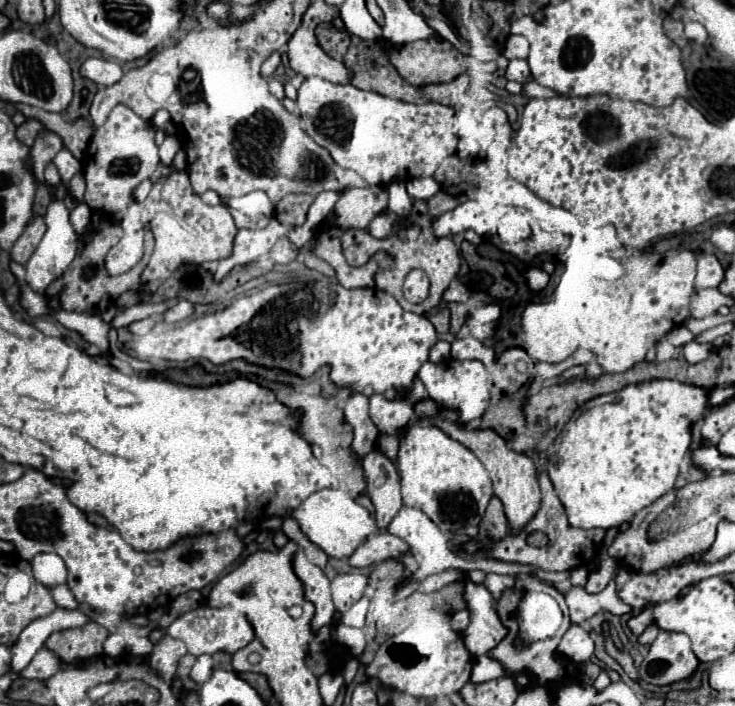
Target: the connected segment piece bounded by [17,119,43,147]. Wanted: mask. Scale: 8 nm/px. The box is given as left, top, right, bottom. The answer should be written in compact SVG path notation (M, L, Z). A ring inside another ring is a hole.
M27 119L27 121L17 129L17 137L21 137L21 141L25 141L25 143L31 147L41 127L43 127L43 125L41 125L39 121L35 121L35 119Z

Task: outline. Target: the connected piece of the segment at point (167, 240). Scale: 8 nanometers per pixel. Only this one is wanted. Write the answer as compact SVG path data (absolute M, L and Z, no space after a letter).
M177 171L171 173L165 181L153 185L149 197L143 203L141 221L145 227L151 227L155 235L155 249L151 261L141 277L141 287L147 293L155 293L157 287L167 277L171 277L181 263L205 263L229 257L237 233L229 211L223 205L205 205L201 197L193 191L187 173Z

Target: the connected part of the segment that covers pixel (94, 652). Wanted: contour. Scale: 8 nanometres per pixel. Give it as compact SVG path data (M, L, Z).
M85 623L77 629L53 633L45 647L53 649L61 659L91 659L103 657L103 643L109 631L99 623Z

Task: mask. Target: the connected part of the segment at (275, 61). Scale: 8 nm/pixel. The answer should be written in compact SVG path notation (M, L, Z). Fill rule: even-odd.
M273 53L273 55L263 63L263 67L261 67L261 75L263 75L263 77L271 77L271 75L275 73L275 69L277 69L279 63L281 63L279 53Z

